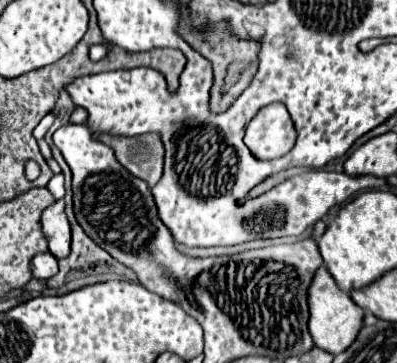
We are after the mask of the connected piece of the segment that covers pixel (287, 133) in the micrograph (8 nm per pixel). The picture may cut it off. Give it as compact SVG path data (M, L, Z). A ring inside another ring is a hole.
M282 102L262 108L246 128L244 144L260 160L280 158L292 150L296 140L294 122Z

